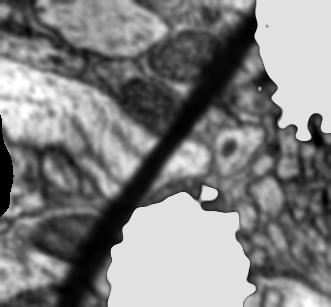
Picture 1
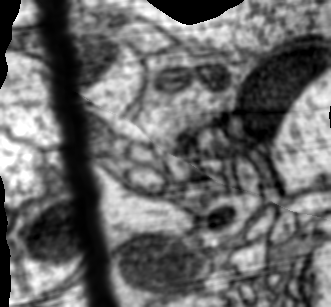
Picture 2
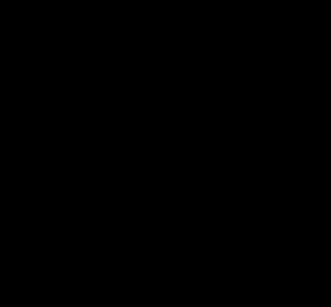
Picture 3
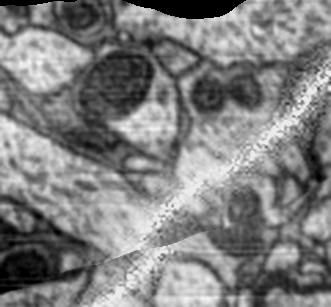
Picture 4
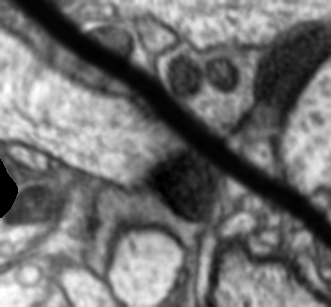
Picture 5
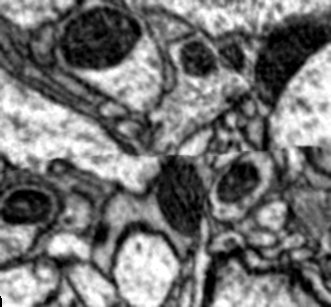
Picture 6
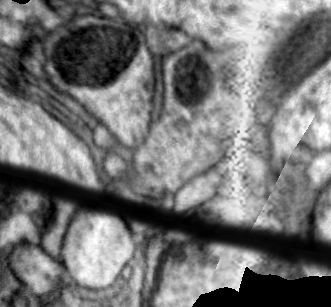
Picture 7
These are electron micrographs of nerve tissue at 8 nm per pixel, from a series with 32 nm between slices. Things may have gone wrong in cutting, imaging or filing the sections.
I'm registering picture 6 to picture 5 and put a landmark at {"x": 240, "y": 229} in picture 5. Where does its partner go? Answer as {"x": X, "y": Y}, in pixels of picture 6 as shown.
{"x": 233, "y": 247}

